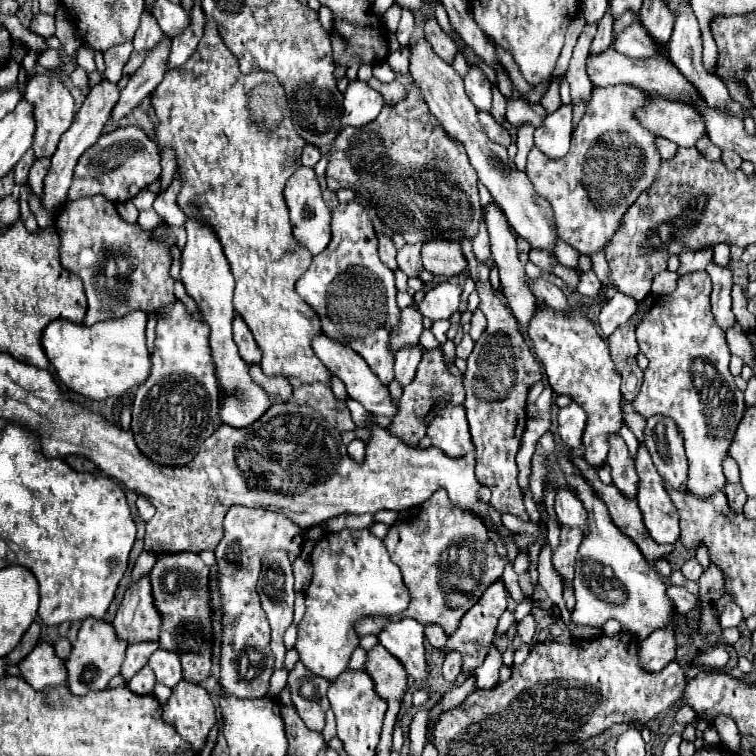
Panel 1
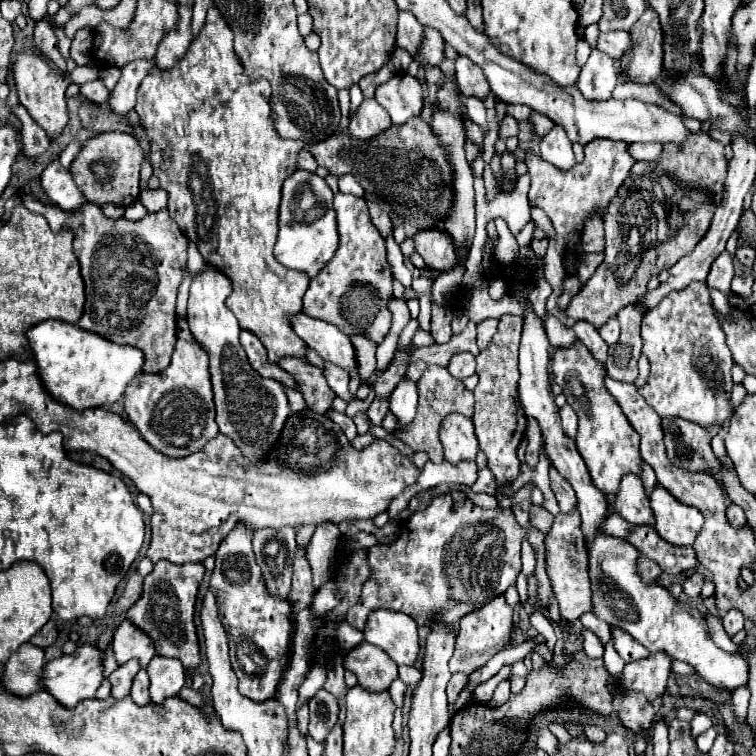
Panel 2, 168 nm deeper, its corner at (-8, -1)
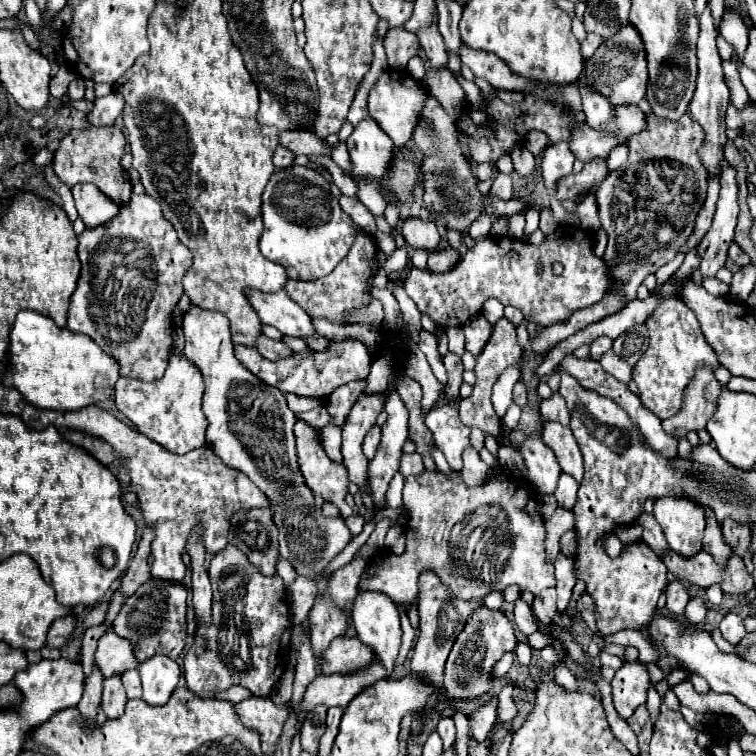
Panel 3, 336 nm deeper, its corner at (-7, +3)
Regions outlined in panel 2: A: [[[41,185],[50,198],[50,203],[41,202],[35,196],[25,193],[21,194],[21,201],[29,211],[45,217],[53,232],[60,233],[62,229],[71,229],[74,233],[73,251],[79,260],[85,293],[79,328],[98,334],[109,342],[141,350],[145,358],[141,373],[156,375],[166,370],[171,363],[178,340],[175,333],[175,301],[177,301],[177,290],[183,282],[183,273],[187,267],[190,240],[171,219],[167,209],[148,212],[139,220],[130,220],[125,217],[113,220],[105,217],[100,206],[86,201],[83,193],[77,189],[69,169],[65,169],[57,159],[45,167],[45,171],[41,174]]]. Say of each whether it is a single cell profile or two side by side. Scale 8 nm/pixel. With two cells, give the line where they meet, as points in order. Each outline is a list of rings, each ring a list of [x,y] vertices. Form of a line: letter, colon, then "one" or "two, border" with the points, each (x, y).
A: two, border (50, 203), (56, 203), (64, 210), (75, 210), (88, 203)

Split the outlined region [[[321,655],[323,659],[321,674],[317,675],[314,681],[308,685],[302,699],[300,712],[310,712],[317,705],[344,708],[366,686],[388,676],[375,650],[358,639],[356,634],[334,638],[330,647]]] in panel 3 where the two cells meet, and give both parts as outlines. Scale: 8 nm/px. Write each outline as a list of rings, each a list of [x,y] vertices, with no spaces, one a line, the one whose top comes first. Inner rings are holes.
[[[356,634],[334,638],[330,647],[321,655],[321,673],[325,675],[353,674],[381,663],[375,650],[358,639]]]
[[[381,663],[373,664],[373,666],[353,674],[325,675],[321,673],[308,685],[302,699],[300,712],[310,712],[317,705],[344,708],[366,686],[387,676],[388,674]]]

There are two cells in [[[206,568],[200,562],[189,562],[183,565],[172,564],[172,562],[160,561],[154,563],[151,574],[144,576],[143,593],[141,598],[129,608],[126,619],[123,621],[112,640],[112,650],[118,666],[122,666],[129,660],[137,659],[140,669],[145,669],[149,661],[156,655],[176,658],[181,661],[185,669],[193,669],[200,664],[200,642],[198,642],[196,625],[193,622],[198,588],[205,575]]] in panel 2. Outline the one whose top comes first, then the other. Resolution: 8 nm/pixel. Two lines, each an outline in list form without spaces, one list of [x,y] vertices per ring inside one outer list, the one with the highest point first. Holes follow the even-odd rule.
[[[166,561],[154,563],[151,574],[144,576],[141,598],[126,613],[126,619],[149,635],[155,645],[156,655],[176,658],[187,670],[200,664],[200,642],[193,618],[198,588],[205,571],[206,568],[200,562],[183,565]]]
[[[125,619],[114,632],[112,650],[118,666],[129,660],[137,659],[140,669],[145,669],[149,661],[156,656],[155,645],[152,644],[148,634],[137,629],[130,620]]]

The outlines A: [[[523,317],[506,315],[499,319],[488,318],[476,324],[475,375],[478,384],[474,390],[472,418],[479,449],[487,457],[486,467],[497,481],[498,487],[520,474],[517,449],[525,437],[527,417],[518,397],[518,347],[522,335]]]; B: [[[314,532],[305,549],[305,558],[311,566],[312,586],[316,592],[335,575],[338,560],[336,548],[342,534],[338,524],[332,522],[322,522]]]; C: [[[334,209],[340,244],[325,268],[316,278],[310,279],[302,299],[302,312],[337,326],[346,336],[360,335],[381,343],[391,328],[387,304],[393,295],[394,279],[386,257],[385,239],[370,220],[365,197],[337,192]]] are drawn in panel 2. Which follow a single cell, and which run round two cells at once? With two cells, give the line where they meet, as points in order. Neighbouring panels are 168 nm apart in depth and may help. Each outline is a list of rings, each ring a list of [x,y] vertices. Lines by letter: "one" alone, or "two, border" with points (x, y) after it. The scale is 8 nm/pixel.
A: two, border (498, 319), (496, 329), (488, 344), (483, 349), (477, 350)
B: one
C: one

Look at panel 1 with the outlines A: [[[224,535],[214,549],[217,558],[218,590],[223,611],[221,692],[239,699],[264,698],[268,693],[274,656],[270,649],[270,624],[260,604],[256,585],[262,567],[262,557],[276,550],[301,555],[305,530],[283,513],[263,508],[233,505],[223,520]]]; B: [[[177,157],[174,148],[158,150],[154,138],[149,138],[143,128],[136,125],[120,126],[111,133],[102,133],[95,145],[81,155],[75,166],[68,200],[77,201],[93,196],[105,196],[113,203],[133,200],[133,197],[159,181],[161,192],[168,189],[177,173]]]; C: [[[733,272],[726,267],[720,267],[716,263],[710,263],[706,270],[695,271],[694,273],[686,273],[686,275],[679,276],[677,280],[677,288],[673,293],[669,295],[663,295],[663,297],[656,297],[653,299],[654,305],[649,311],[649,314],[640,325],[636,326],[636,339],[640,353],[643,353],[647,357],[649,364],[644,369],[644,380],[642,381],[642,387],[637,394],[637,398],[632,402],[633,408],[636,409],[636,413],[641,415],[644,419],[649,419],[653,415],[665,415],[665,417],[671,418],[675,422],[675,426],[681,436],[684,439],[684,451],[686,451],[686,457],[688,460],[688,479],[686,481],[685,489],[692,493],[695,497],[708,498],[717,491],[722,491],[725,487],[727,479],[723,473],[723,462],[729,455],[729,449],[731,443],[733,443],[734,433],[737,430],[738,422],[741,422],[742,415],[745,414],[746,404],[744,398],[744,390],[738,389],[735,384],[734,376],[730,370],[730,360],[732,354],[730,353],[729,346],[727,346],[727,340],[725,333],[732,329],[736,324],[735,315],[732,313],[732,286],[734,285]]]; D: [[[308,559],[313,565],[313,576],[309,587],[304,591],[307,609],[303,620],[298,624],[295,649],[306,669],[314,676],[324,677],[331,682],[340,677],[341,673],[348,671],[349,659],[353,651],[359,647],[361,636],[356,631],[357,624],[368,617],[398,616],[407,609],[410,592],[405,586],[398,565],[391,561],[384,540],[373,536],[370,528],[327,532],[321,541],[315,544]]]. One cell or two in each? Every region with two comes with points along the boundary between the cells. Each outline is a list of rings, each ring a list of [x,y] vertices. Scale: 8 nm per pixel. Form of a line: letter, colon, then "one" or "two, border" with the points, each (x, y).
A: one
B: two, border (160, 150), (161, 171), (158, 180)
C: two, border (706, 270), (712, 284), (709, 292), (709, 304), (714, 321), (725, 332)
D: one

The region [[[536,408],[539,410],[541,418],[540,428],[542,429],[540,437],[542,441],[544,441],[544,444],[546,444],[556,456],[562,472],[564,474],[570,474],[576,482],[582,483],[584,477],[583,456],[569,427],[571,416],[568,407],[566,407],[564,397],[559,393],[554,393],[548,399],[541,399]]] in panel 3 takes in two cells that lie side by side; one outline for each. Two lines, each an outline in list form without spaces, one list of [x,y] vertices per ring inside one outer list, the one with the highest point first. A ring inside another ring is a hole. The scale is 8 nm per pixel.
[[[554,393],[548,399],[541,399],[536,408],[539,410],[541,420],[548,419],[569,427],[571,422],[570,411],[566,407],[566,402],[561,394]]]
[[[548,419],[540,420],[541,439],[556,456],[564,474],[570,474],[578,483],[584,477],[583,456],[570,427]]]

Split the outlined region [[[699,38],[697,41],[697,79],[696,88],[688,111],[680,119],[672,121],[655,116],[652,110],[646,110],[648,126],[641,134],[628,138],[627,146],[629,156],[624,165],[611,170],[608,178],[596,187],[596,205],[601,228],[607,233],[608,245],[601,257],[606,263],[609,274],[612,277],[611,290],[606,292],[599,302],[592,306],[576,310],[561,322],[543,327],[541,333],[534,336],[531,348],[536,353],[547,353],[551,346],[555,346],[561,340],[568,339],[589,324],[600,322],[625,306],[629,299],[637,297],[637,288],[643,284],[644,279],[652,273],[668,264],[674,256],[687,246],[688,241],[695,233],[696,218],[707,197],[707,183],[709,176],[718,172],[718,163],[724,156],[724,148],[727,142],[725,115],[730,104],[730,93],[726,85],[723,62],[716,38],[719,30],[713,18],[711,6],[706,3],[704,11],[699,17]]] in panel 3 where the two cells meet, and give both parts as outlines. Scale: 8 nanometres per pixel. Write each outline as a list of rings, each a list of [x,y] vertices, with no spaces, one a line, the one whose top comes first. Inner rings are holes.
[[[706,3],[704,11],[701,11],[699,17],[699,38],[697,41],[697,79],[696,88],[692,100],[688,106],[688,111],[700,125],[702,125],[706,134],[704,146],[699,149],[700,158],[707,167],[709,176],[713,176],[718,172],[718,163],[724,156],[724,148],[727,142],[725,115],[728,105],[730,104],[730,93],[728,85],[726,85],[724,70],[722,69],[723,62],[716,38],[718,38],[719,30],[713,18],[711,6]]]
[[[646,110],[646,114],[647,129],[627,140],[629,156],[626,162],[620,168],[611,170],[608,178],[596,187],[595,192],[601,228],[604,228],[608,237],[606,252],[601,259],[606,263],[612,277],[611,290],[592,306],[576,310],[569,318],[543,327],[541,333],[533,338],[531,348],[536,353],[547,353],[551,346],[555,346],[561,340],[568,339],[569,336],[587,328],[589,324],[600,322],[603,318],[620,311],[627,300],[637,297],[637,288],[643,284],[644,279],[673,260],[695,233],[696,218],[706,201],[709,180],[708,169],[699,154],[699,149],[704,146],[706,139],[704,129],[695,118],[692,118],[689,111],[675,121],[655,116],[652,110]]]

